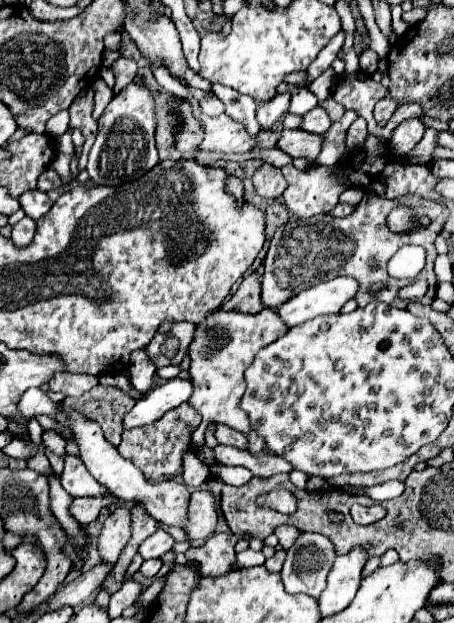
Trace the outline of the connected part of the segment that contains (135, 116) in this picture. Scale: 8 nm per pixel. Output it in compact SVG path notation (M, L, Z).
M131 82L125 86L113 100L107 104L105 112L99 118L97 140L89 154L87 172L95 184L103 186L121 186L125 182L137 180L147 174L157 162L155 148L155 100L151 90L141 82Z

